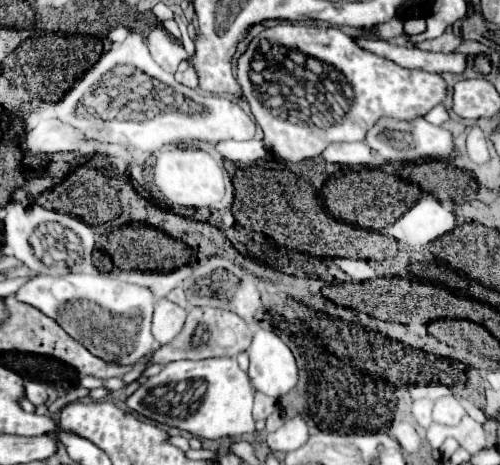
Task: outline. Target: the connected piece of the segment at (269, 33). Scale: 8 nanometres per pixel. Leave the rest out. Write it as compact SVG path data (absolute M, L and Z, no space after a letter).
M279 23L253 37L247 51L237 59L237 79L255 123L263 129L263 143L273 151L273 155L291 163L321 155L331 141L363 141L367 131L381 117L401 121L423 117L447 97L447 83L439 73L405 69L389 59L369 53L357 47L355 41L337 27L295 23Z

